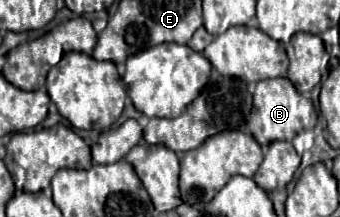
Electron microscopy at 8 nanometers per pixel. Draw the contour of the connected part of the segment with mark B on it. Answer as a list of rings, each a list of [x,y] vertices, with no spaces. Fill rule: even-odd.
[[[287,77],[263,79],[257,83],[257,89],[253,93],[253,109],[247,125],[251,135],[261,147],[267,147],[273,141],[293,141],[293,137],[299,131],[313,129],[315,123],[317,123],[317,111],[313,103],[307,97],[299,95]]]

